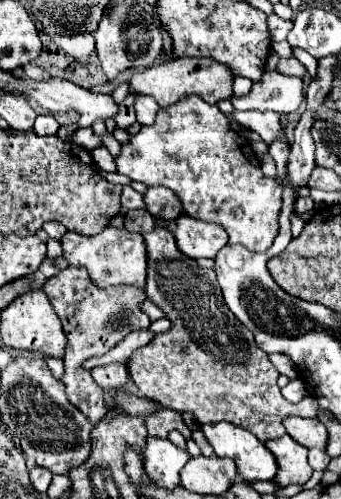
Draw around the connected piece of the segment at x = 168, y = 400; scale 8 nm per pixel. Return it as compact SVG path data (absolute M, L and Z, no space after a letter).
M156 227L144 239L148 251L146 297L166 313L172 329L154 335L148 345L138 347L130 355L128 373L140 393L180 413L194 413L198 425L218 421L242 425L262 443L286 433L282 419L288 415L316 417L318 403L312 397L296 405L282 397L276 385L280 373L254 343L254 335L230 315L216 273L182 255L174 235L164 227Z

